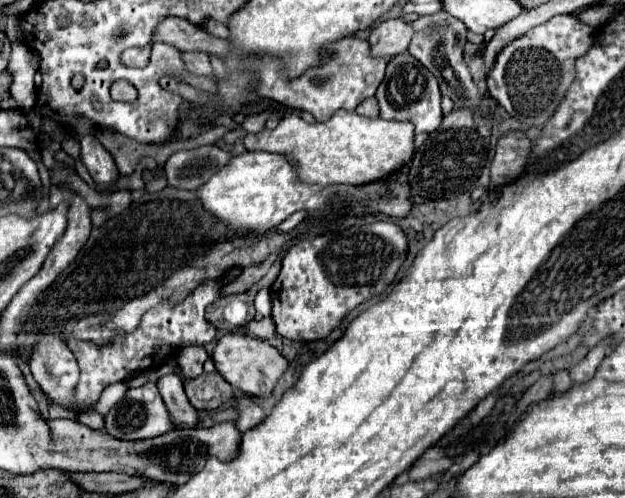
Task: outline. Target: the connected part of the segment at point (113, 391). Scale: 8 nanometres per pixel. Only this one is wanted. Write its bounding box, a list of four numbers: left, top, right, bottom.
[91,383,127,415]

